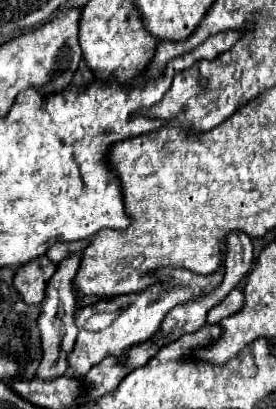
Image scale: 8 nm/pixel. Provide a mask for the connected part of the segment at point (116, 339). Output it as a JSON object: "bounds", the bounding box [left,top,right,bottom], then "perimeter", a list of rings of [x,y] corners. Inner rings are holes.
{"bounds":[67,267,225,377],"perimeter":[[[223,267],[217,273],[205,275],[205,277],[183,271],[183,269],[159,269],[157,277],[161,277],[161,281],[157,285],[153,285],[145,291],[139,291],[139,293],[119,295],[111,301],[103,301],[99,305],[77,311],[75,323],[79,327],[79,335],[77,335],[75,349],[67,355],[67,361],[75,369],[75,375],[79,377],[81,373],[87,373],[91,369],[91,365],[97,365],[97,361],[103,361],[107,355],[123,357],[125,351],[131,349],[131,345],[137,345],[137,343],[153,337],[153,333],[157,333],[157,325],[161,325],[163,317],[175,305],[187,303],[195,297],[203,297],[205,295],[203,289],[209,283],[215,283],[215,279],[223,279],[223,273],[225,273]],[[161,287],[173,287],[173,289],[163,291]]]}

